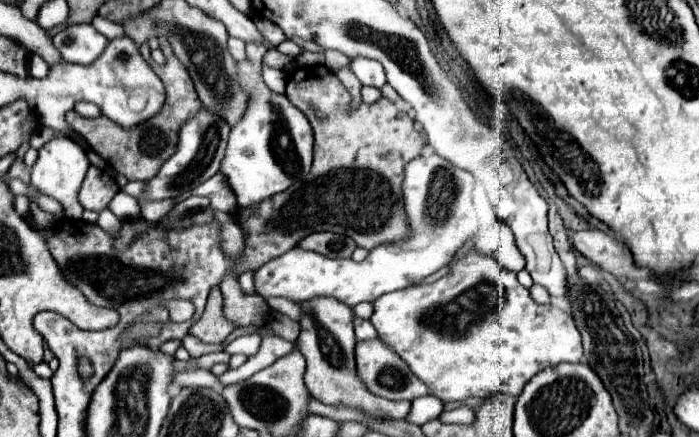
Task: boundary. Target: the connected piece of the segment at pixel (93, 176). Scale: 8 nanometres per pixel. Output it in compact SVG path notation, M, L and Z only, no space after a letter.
M89 166L89 170L87 170L85 176L85 182L83 182L81 192L79 192L79 200L81 200L81 204L91 204L91 210L101 212L103 208L109 206L111 198L117 192L119 192L119 186L109 176L109 173L95 166Z

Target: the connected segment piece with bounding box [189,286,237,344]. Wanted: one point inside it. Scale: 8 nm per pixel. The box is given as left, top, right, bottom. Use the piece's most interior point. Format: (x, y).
(212, 328)

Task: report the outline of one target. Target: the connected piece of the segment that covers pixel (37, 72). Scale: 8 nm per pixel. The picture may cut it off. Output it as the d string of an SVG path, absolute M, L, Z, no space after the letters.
M31 56L29 58L29 74L33 76L33 78L43 78L45 74L49 72L49 66L39 58L39 56Z

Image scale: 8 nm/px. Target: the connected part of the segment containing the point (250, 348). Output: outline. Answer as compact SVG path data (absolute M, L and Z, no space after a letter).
M251 334L251 336L241 336L241 338L235 338L233 342L229 342L225 352L253 356L259 350L259 346L261 346L261 336L259 334Z

